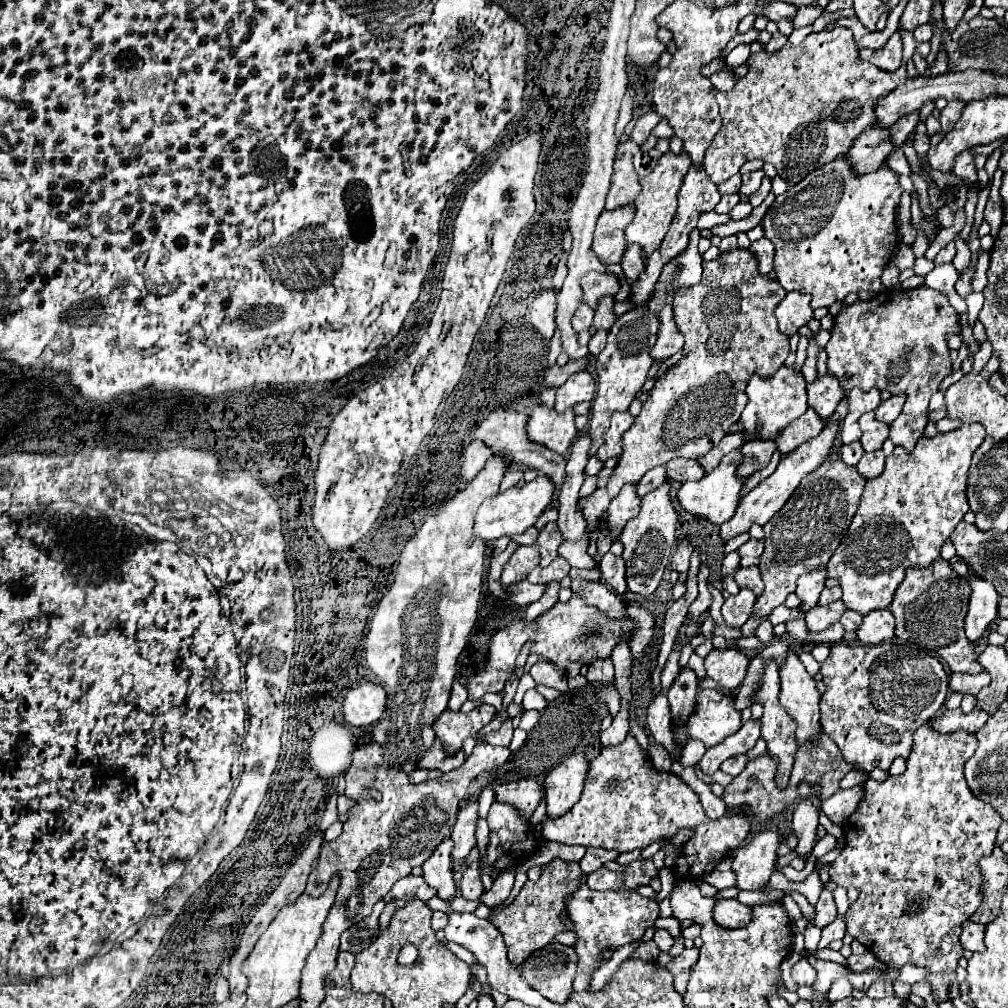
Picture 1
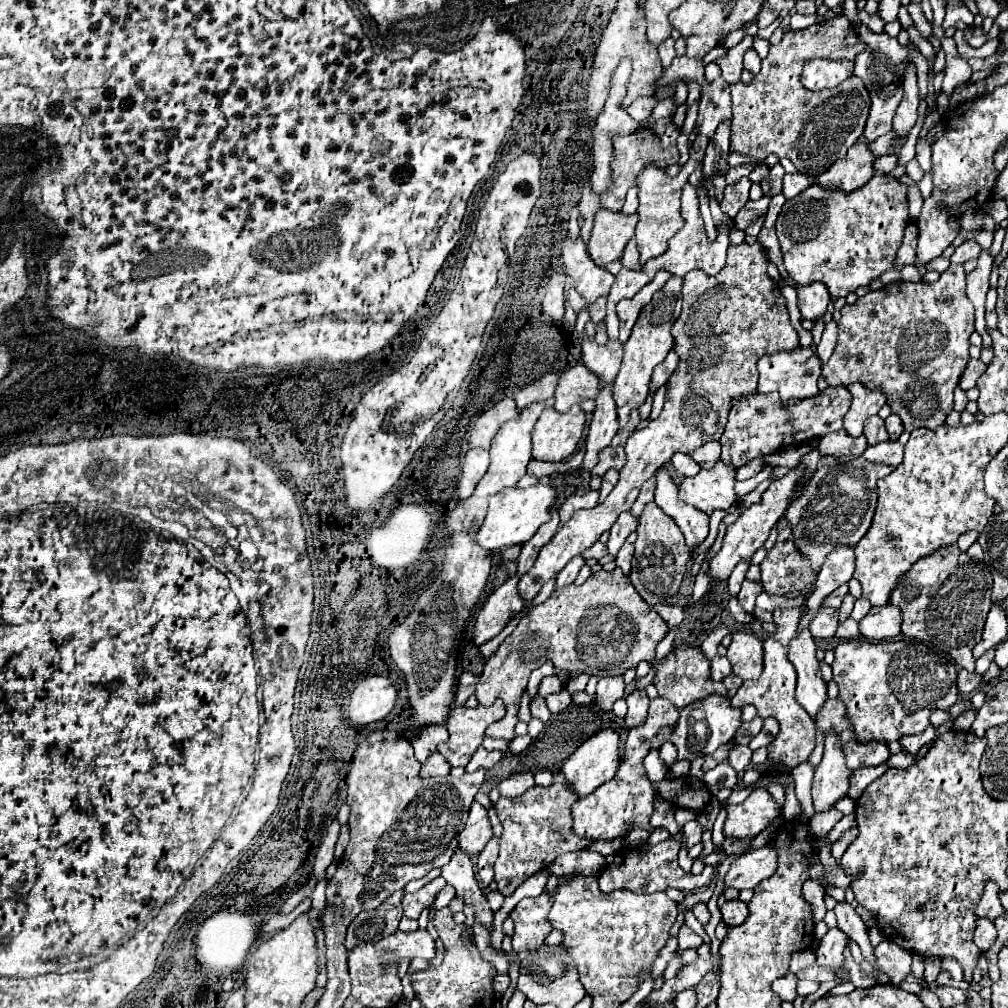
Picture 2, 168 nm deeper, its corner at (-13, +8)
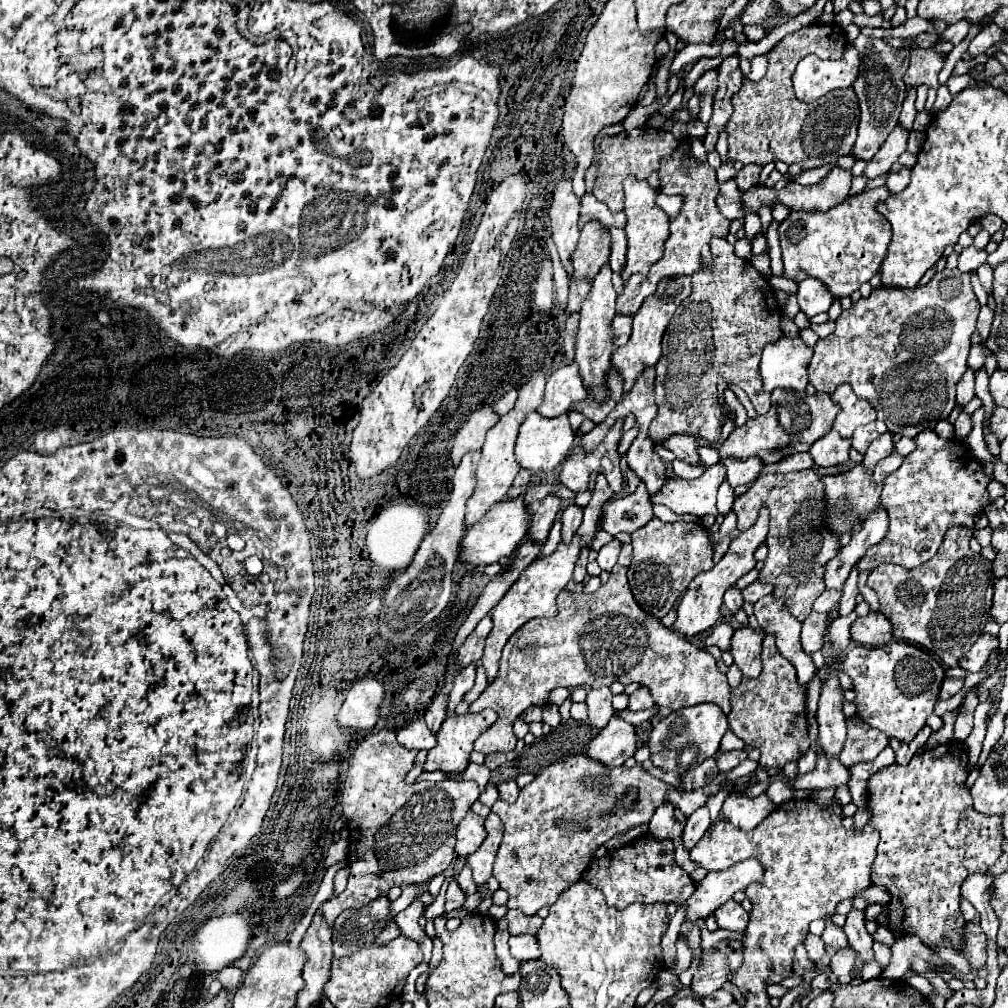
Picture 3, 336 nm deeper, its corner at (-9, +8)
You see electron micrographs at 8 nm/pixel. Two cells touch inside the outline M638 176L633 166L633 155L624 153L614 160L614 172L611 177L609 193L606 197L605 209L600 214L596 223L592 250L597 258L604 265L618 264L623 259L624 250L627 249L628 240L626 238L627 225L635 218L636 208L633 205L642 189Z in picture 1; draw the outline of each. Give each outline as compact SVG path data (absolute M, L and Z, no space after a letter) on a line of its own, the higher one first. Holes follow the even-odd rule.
M624 153L614 160L614 172L605 209L615 210L623 205L633 204L642 189L639 180L640 177L633 166L632 154Z
M633 204L623 205L615 210L603 209L596 223L592 250L604 265L618 264L627 249L627 225L635 218Z

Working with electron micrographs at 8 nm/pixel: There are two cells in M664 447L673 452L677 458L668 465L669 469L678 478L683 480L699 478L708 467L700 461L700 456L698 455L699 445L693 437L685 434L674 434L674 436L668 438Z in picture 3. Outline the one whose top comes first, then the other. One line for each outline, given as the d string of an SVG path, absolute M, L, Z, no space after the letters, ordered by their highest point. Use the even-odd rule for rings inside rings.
M674 434L668 438L664 444L668 451L675 454L678 460L686 462L686 464L700 464L700 456L698 455L698 442L693 437L685 434Z
M678 458L668 465L669 469L671 469L678 478L682 478L683 480L699 478L708 467L702 462L700 462L700 464L686 464L686 462L678 460Z

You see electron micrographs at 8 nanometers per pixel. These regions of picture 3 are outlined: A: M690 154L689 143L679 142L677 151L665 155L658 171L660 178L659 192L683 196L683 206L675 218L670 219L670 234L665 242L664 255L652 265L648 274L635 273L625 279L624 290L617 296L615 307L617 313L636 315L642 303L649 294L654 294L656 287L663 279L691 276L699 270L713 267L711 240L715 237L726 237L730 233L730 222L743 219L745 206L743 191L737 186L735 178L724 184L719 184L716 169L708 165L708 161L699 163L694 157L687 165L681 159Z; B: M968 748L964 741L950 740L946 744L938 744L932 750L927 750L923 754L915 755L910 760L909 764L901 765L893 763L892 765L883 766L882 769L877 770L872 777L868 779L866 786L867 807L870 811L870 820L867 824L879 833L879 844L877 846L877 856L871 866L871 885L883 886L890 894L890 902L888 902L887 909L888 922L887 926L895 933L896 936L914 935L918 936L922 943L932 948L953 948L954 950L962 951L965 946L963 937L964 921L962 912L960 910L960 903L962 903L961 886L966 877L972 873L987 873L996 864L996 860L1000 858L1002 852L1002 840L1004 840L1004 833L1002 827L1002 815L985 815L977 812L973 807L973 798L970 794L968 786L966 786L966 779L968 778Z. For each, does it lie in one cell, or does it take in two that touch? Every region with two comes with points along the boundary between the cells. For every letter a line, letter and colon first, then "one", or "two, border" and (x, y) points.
A: two, border (720, 184), (715, 197), (715, 203), (717, 209), (730, 221)
B: one

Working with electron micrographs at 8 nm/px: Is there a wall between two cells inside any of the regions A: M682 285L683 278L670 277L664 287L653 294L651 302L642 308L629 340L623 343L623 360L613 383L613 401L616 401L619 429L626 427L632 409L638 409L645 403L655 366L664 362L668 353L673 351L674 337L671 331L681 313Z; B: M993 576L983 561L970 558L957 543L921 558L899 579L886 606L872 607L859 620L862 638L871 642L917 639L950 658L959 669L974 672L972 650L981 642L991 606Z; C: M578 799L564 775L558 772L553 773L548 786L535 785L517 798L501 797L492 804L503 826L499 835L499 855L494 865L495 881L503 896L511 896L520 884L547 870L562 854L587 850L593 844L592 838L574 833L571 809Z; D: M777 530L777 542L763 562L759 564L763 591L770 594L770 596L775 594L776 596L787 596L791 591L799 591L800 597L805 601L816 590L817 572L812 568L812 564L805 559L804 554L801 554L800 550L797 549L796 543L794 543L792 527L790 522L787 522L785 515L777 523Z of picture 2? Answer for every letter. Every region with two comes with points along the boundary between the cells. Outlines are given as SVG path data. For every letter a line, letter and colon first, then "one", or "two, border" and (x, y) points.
A: one
B: two, border (888, 603), (895, 605), (899, 609), (901, 616), (900, 634), (902, 637)
C: one
D: one

